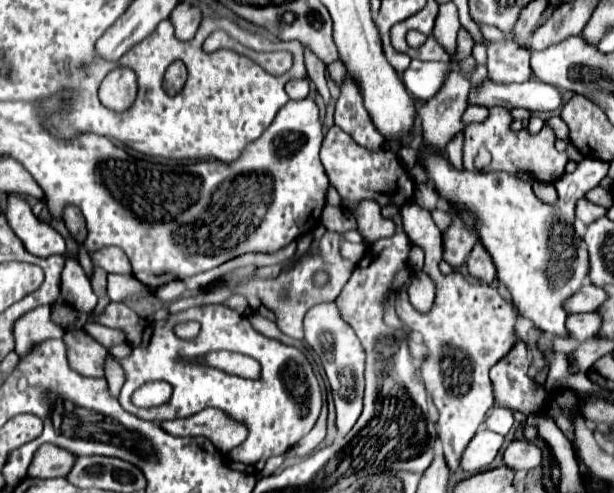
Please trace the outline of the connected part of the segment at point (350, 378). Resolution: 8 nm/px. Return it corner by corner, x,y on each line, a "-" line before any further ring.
321,303
307,311
305,315
305,341
313,347
313,351
319,355
325,375
331,385
335,411
337,411
337,433
345,435
351,431
355,421
361,415
363,409
363,369
365,369
365,353
363,347
355,335
355,331
339,317
339,309
335,303

